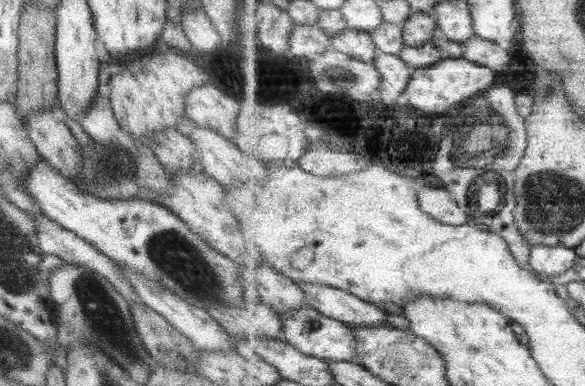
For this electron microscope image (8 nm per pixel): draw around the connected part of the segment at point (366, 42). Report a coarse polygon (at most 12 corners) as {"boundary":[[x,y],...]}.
{"boundary":[[348,28],[334,48],[367,63],[380,50],[372,33]]}

